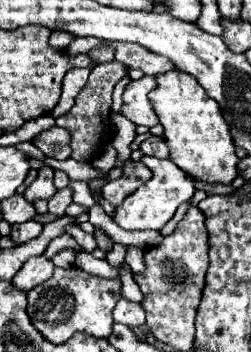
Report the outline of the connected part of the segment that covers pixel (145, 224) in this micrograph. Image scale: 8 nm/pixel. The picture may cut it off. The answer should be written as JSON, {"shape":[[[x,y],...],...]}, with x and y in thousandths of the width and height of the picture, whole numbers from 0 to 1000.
{"shape":[[[570,443],[562,449],[610,489],[610,506],[570,523],[562,534],[546,534],[530,551],[514,551],[482,585],[458,591],[450,608],[450,631],[474,636],[498,653],[641,653],[697,608],[705,585],[761,568],[777,528],[761,511],[737,506],[737,494],[673,455],[673,449],[602,449],[602,443]]]}

